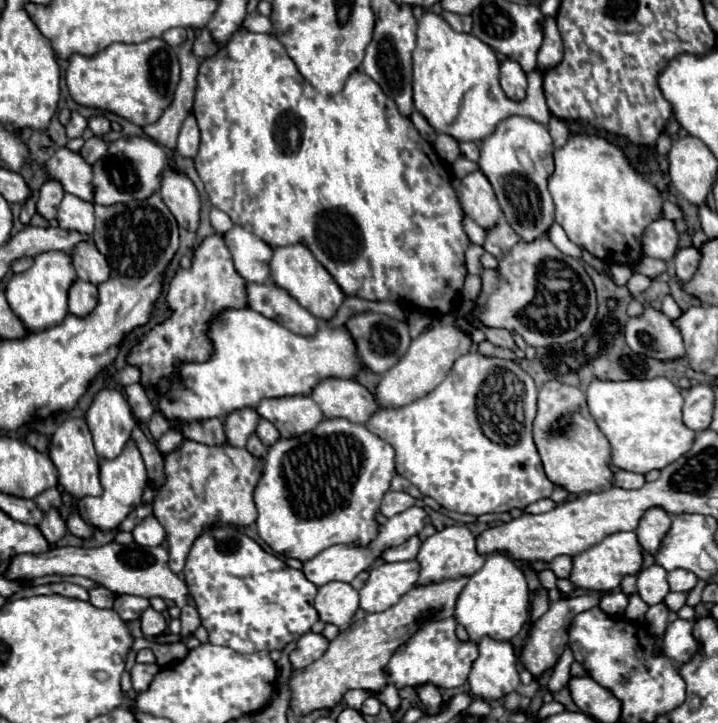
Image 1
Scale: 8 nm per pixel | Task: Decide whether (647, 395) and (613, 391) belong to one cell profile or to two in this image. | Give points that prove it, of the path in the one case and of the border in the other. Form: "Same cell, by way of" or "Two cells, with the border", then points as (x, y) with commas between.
Same cell, by way of (615, 389)

